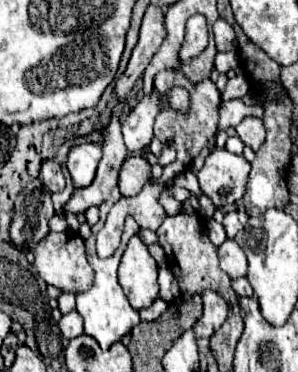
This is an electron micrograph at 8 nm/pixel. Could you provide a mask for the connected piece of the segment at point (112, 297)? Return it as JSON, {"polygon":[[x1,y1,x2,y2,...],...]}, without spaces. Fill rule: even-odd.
{"polygon":[[115,187,115,191,111,193,111,199,99,207,99,209,101,209,101,219,99,219,99,223,93,227,91,237,85,239,85,253,87,253,87,259,89,259,89,263,91,263,93,271,95,271,95,279,93,279,93,285,91,285,89,291,77,295,77,311,79,311,79,315,81,315,83,321,85,321,85,333,91,335,91,337,101,345,101,349,109,349,113,343,121,341,121,337,129,335,131,329,141,321,141,319,139,319,139,313,129,305,129,299,125,297,125,293,123,293,123,289,121,289,121,285,119,285,119,281,117,281,117,265,119,265,119,261,121,261,121,255,123,255,123,251,125,251,125,245,127,245,127,241,129,241,133,235,139,233,139,225,135,223,135,219,131,219,131,217,125,219,125,229,123,229,121,245,119,245,119,249,117,249,111,257,99,259,97,253,95,253,95,235,97,235,97,231,103,227,105,217,107,217,107,213,109,213,111,205,117,203,119,199,121,199,121,193,119,193,119,189]]}

